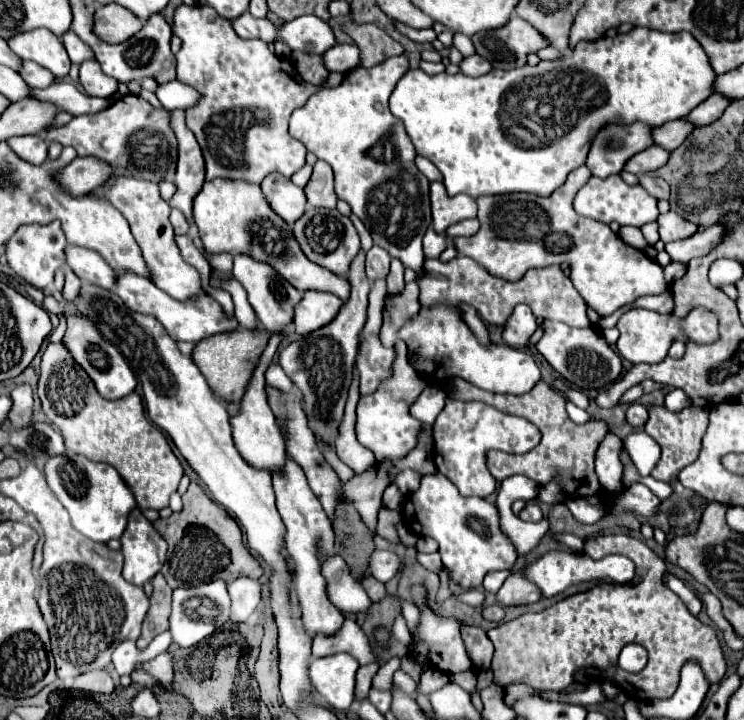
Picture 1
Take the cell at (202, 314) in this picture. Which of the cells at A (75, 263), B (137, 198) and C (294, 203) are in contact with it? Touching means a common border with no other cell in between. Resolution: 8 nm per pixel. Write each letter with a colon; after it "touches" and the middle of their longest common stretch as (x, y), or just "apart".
A: touches (115, 280)
B: touches (169, 294)
C: apart

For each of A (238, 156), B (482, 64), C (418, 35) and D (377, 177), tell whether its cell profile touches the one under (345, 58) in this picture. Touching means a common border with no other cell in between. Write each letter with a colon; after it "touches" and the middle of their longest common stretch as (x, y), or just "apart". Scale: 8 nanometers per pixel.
A: touches (337, 71)
B: apart
C: apart
D: touches (352, 69)

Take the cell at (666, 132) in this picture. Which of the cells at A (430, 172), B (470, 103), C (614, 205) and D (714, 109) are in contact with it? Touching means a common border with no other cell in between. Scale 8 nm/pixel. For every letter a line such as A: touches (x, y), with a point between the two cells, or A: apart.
A: apart
B: touches (669, 120)
C: apart
D: touches (690, 122)

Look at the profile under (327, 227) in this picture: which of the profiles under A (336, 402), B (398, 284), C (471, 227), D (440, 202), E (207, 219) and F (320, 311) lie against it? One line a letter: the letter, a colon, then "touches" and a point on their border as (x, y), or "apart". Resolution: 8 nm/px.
A: touches (352, 261)
B: apart
C: apart
D: apart
E: touches (309, 258)
F: apart

